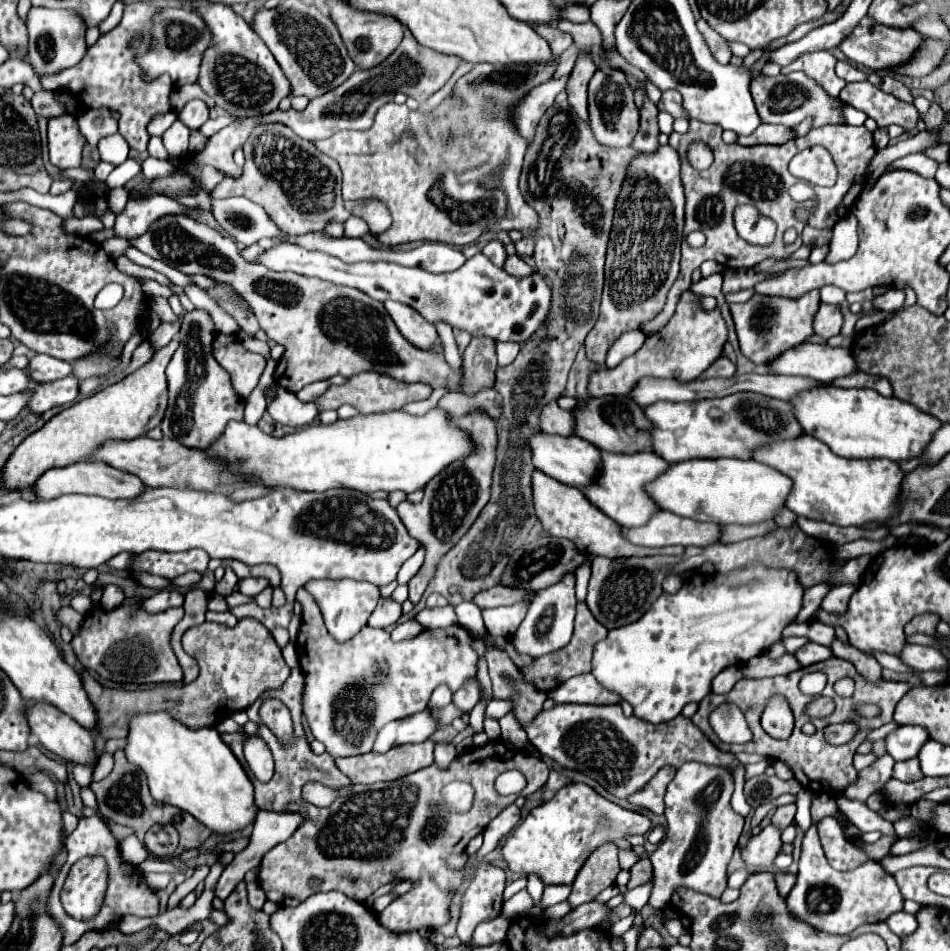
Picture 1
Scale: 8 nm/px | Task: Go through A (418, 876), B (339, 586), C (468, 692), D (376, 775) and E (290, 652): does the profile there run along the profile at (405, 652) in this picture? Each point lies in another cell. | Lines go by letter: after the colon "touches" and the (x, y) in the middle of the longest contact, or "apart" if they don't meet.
A: touches (303, 694)
B: touches (324, 622)
C: touches (466, 682)
D: touches (353, 755)
E: touches (298, 654)

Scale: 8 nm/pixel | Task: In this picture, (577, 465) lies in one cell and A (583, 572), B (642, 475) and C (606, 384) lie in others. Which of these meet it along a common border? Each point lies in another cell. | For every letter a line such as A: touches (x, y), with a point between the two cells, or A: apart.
A: apart
B: touches (599, 471)
C: apart

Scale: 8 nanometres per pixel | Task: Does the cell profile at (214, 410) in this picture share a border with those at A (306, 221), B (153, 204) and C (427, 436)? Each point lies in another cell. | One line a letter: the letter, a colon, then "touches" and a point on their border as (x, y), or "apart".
A: apart
B: apart
C: touches (223, 431)

